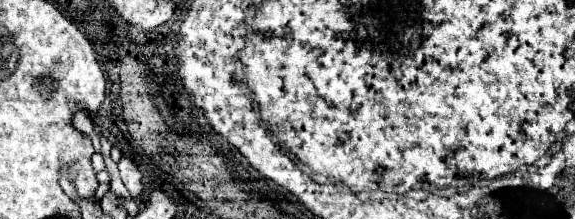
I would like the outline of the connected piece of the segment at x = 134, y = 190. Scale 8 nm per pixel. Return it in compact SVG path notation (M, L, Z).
M122 155L122 159L118 161L118 169L120 169L120 177L122 177L124 185L128 187L130 195L140 197L144 187L142 187L142 173L140 173L138 165L128 155Z

